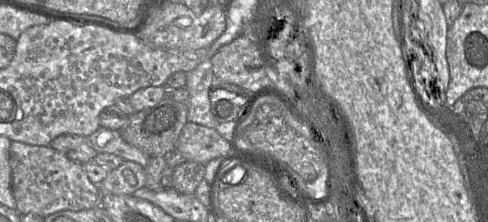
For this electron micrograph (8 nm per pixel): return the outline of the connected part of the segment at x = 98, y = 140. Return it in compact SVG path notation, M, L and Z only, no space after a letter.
M100 127L88 136L88 140L98 153L115 154L125 161L133 161L143 167L145 167L150 160L149 155L127 143L117 130Z

